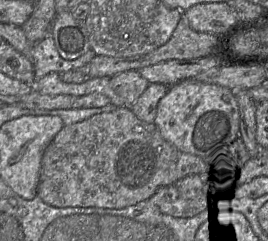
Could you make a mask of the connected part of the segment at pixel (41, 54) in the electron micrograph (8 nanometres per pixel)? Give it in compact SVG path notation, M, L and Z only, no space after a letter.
M46 37L33 45L31 62L35 81L51 72L63 73L89 64L96 54L90 50L77 59L67 60L60 56L52 37Z

